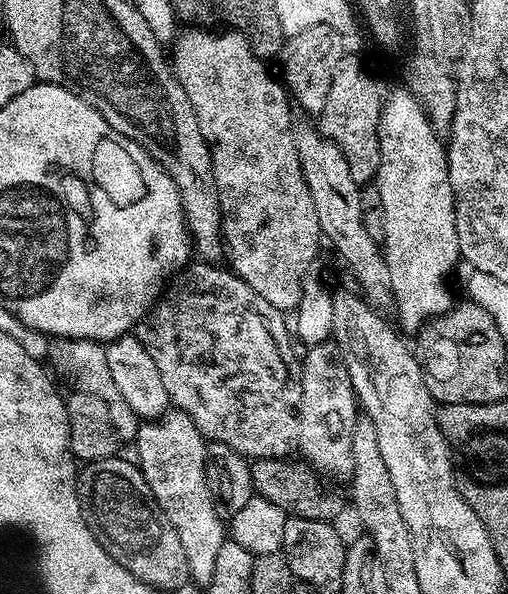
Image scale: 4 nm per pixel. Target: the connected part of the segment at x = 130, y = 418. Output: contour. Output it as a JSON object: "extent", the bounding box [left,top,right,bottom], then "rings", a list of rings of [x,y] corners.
{"extent":[48,336,140,441],"rings":[[[63,336],[51,339],[48,364],[53,375],[63,385],[67,384],[67,389],[96,394],[96,398],[101,398],[104,406],[108,406],[108,415],[112,418],[112,426],[118,431],[118,435],[123,441],[133,441],[137,437],[140,418],[132,410],[132,406],[128,406],[128,402],[124,402],[123,396],[120,395],[120,389],[116,386],[112,373],[108,371],[105,347],[99,341],[64,338]]]}

